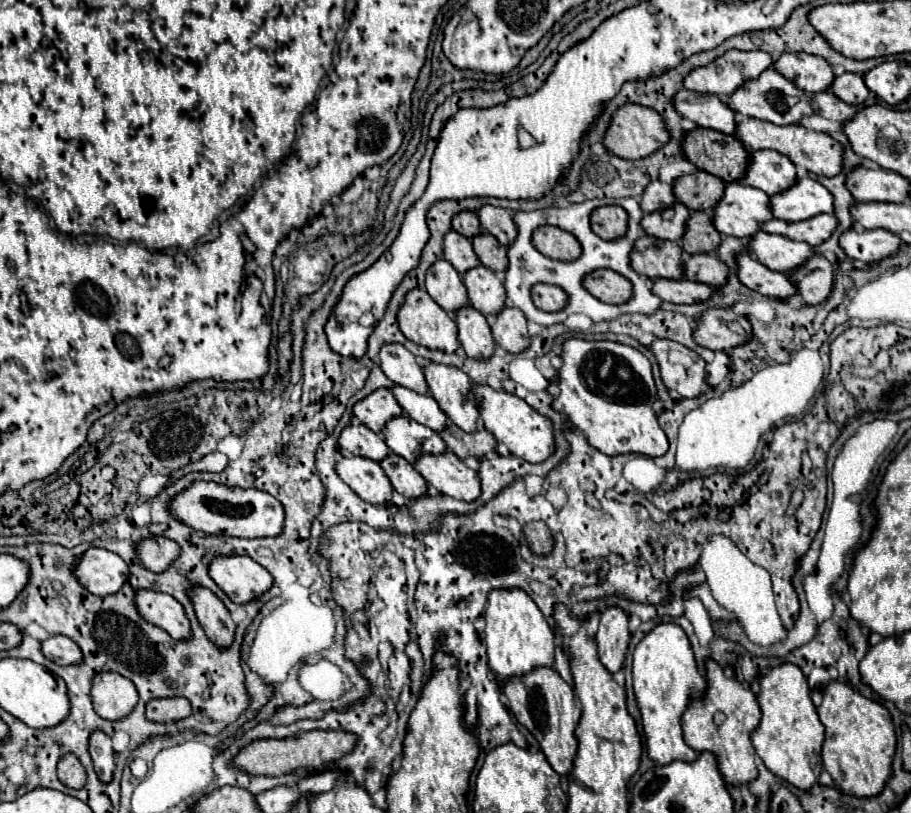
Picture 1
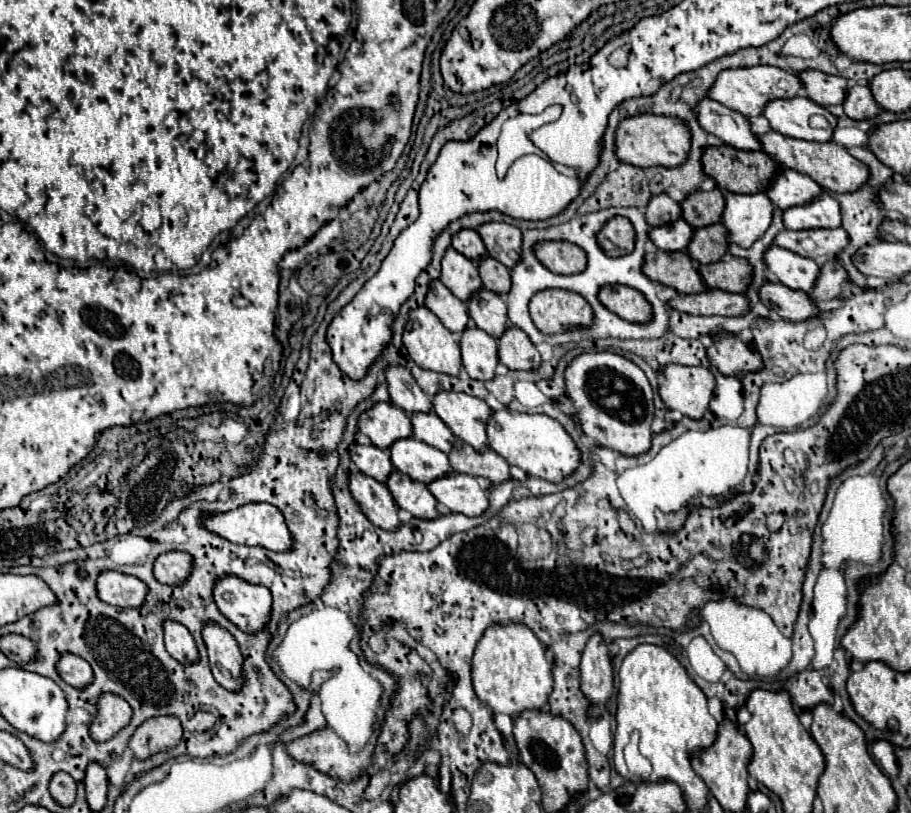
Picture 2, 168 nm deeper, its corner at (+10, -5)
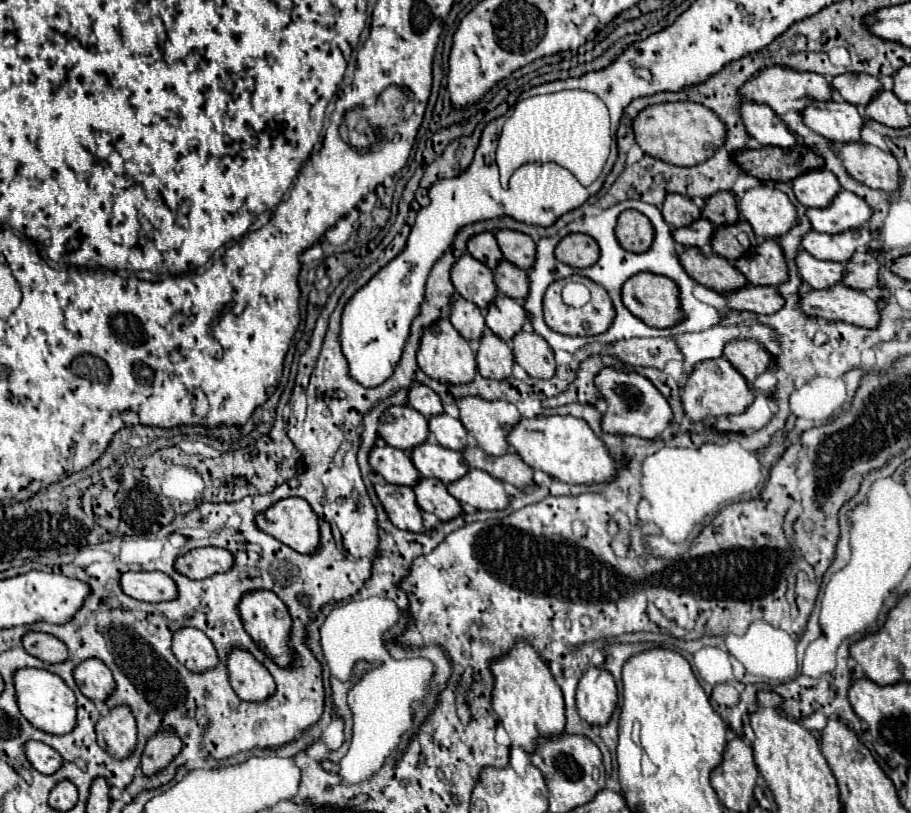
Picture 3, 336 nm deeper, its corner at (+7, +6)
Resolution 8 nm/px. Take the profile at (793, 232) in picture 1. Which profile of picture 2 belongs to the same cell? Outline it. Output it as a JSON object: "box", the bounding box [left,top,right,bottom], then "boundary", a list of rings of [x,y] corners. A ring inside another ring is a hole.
{"box":[774,228,848,258],"boundary":[[[812,228],[810,232],[782,230],[774,236],[774,244],[808,258],[834,258],[848,244],[848,234],[844,228]]]}

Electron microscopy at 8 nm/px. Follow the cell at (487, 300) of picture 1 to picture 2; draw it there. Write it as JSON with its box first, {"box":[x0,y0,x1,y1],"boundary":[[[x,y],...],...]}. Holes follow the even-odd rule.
{"box":[466,288,508,338],"boundary":[[[480,288],[478,292],[474,292],[474,296],[470,296],[466,304],[470,318],[476,322],[480,330],[488,332],[494,338],[502,336],[508,316],[506,316],[506,304],[496,292]]]}

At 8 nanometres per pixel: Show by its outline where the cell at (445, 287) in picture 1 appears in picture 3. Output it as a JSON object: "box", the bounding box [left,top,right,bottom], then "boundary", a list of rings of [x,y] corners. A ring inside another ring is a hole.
{"box":[451,297,487,339],"boundary":[[[455,297],[451,301],[451,325],[467,339],[481,339],[487,325],[485,325],[485,313],[473,305],[471,301],[465,301],[463,297]]]}

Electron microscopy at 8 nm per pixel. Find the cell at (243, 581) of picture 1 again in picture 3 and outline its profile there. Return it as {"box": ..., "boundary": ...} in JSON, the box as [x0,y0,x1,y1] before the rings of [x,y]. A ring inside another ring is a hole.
{"box":[239,591,295,669],"boundary":[[[253,591],[253,593],[247,593],[241,603],[239,603],[239,615],[245,623],[245,631],[249,633],[249,637],[255,641],[255,645],[267,655],[271,657],[277,665],[281,665],[283,669],[289,669],[293,659],[295,659],[295,653],[289,645],[289,629],[291,629],[291,617],[289,617],[289,611],[287,611],[287,605],[273,593],[273,591]],[[277,613],[281,613],[283,617],[275,617]]]}

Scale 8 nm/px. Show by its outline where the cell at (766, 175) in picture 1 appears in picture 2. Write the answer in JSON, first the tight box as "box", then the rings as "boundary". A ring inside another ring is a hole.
{"box":[766,168,822,210],"boundary":[[[782,168],[782,172],[774,176],[774,184],[766,188],[766,196],[770,198],[770,202],[782,210],[796,204],[806,204],[814,200],[820,192],[822,188],[812,178],[790,168]]]}

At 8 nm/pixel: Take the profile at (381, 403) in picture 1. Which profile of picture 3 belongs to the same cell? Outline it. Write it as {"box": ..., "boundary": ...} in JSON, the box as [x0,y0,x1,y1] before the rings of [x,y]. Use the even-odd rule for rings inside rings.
{"box":[379,407,429,451],"boundary":[[[389,407],[379,419],[379,435],[391,447],[409,451],[429,439],[427,419],[413,407]]]}

